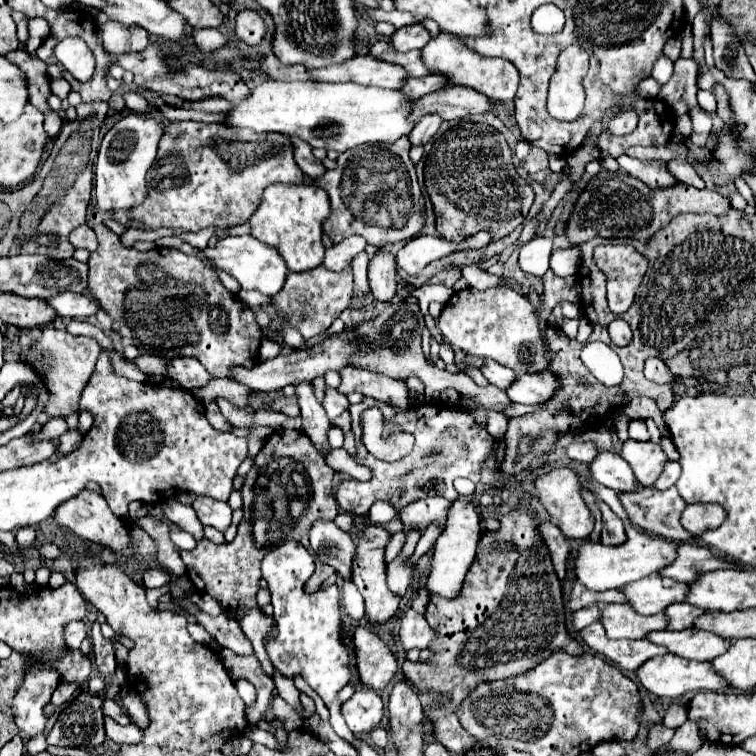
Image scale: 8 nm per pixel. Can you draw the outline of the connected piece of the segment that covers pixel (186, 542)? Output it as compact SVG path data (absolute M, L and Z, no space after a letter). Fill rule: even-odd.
M178 526L170 527L170 538L179 549L193 549L195 547L195 539L191 535L187 535L186 531L178 531Z

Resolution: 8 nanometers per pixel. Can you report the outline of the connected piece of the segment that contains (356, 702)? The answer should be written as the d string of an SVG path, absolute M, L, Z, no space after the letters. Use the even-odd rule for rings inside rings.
M359 689L349 701L343 703L341 709L347 727L355 735L371 733L383 721L383 701L373 689Z

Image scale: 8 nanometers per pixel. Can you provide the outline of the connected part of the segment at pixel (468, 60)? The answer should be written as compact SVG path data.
M443 31L423 47L423 61L435 73L447 75L453 85L473 87L473 89L485 93L487 97L499 101L507 113L513 113L513 109L515 109L513 97L515 97L517 85L519 85L519 71L513 63L509 63L505 59L497 59L497 57L477 55L475 51L469 51L469 47L465 47L465 43L461 43L461 39L457 35L443 33Z

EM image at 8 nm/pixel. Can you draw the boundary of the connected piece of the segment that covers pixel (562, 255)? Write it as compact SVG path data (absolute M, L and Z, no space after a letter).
M573 247L573 251L571 249L555 251L551 271L559 277L571 277L571 275L577 275L579 263L581 263L581 249L579 247Z

